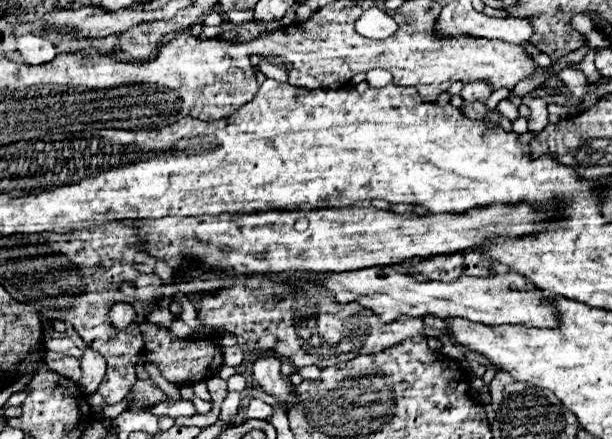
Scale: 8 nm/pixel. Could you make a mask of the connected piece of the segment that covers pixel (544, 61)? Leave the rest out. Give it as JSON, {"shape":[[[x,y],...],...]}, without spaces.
{"shape":[[[526,45],[525,47],[529,56],[533,59],[533,61],[539,66],[544,69],[550,69],[553,65],[553,61],[546,55],[545,53],[541,53],[536,49],[534,45]]]}

